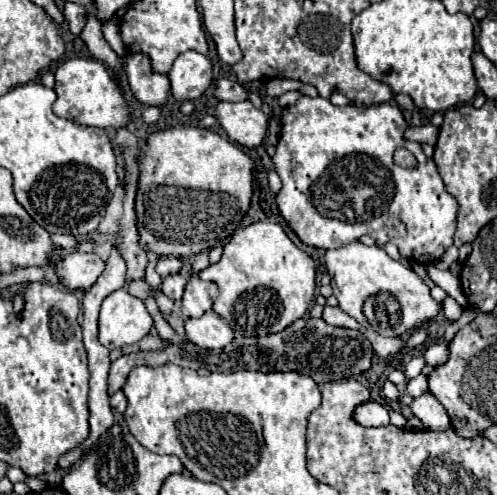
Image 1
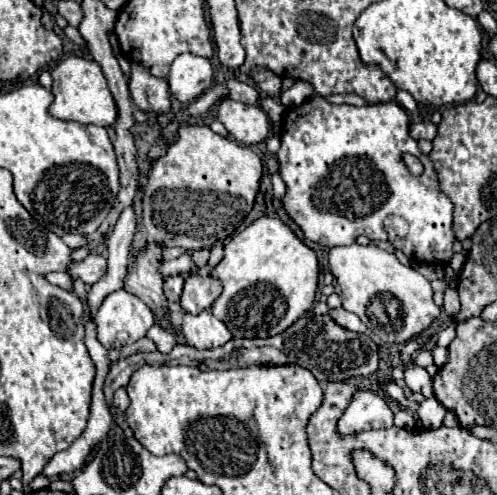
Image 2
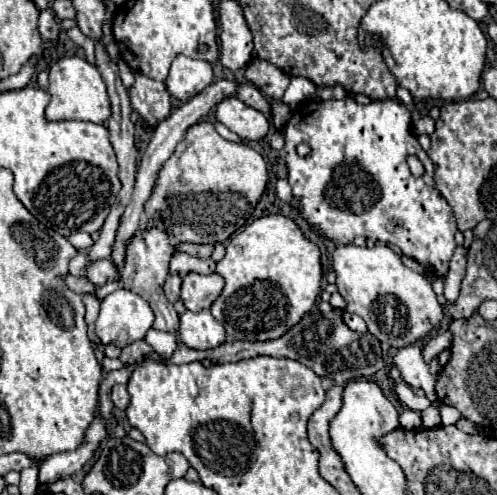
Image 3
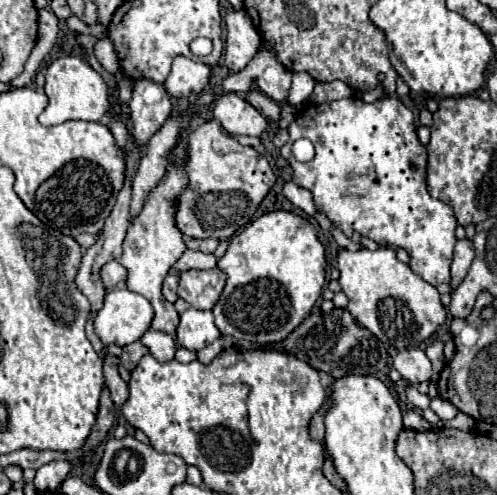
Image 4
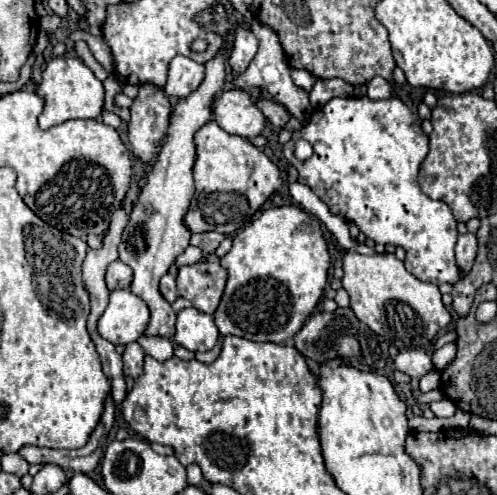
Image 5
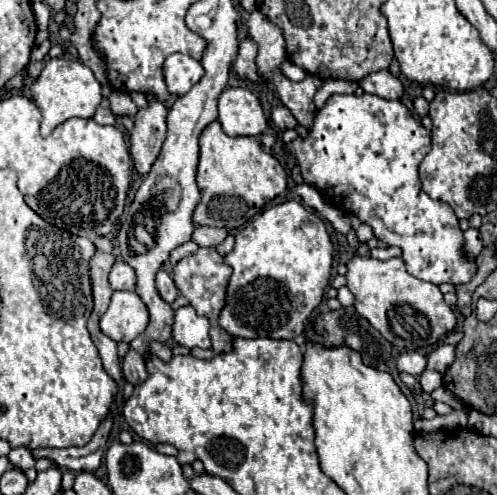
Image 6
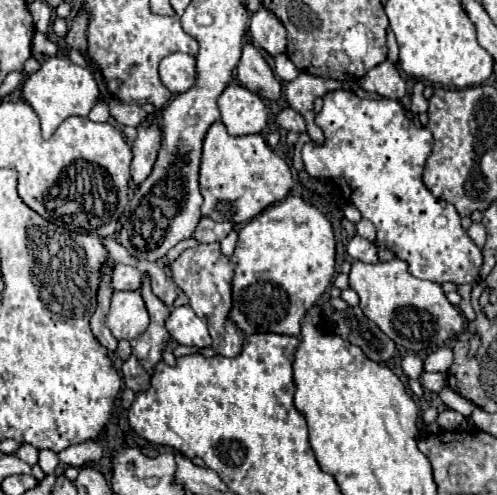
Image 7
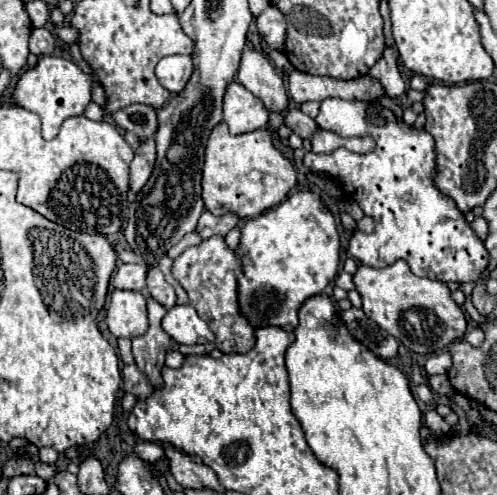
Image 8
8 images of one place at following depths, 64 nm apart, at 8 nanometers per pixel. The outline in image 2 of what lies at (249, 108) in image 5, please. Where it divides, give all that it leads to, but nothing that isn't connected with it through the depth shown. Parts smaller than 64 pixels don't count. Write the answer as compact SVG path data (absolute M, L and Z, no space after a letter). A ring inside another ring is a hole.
M224 98L220 102L218 120L226 126L226 130L234 140L246 146L262 142L270 130L268 114L262 108L242 104L230 98Z

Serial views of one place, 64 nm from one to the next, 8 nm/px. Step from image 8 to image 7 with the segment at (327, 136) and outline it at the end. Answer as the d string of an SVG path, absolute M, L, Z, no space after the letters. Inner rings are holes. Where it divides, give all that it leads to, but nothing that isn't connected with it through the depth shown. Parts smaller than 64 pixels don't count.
M301 72L296 76L296 80L288 82L284 88L284 98L288 102L288 106L292 106L294 110L298 110L308 124L308 134L312 138L314 144L324 144L324 132L314 124L314 112L312 112L312 104L316 98L326 96L328 92L336 92L336 90L356 90L360 84L354 82L340 82L340 80L332 80L332 78L318 78L312 76L308 72Z

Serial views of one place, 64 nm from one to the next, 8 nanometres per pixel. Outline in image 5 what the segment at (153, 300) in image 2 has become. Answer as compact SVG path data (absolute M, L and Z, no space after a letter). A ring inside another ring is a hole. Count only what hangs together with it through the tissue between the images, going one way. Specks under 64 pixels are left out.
M220 48L212 60L208 60L206 76L196 88L196 92L190 92L184 100L178 100L178 104L172 110L170 126L166 132L166 140L162 144L162 150L152 166L152 170L146 176L146 184L140 190L140 196L130 212L130 220L124 228L122 242L118 246L120 260L128 264L134 270L134 280L130 290L140 296L148 308L150 308L150 326L146 328L146 336L174 336L174 322L176 312L172 306L162 298L158 290L160 278L168 272L174 258L184 252L184 248L190 242L192 232L188 232L188 226L184 224L184 216L190 208L192 196L194 196L194 178L192 168L196 160L196 144L194 134L212 118L212 104L216 98L216 92L224 86L226 80L226 50Z

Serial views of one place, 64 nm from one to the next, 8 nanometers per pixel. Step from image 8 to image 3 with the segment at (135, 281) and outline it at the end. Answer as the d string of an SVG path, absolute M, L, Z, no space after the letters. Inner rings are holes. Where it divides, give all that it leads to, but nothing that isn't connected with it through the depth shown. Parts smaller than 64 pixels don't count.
M96 260L96 262L90 262L84 272L94 284L100 286L100 284L108 284L108 282L116 280L118 268L116 268L116 264L112 264L112 260Z

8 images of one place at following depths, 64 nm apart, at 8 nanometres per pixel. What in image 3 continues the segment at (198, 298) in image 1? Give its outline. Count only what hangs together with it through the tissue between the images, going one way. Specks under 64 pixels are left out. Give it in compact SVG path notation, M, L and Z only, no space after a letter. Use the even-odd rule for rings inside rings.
M190 272L182 280L180 300L184 302L184 306L188 310L200 312L200 310L212 306L212 302L220 296L222 288L224 288L224 278L216 272L206 274L206 276Z

